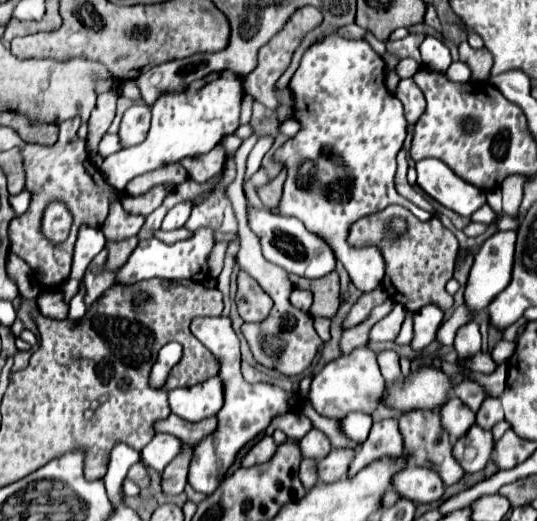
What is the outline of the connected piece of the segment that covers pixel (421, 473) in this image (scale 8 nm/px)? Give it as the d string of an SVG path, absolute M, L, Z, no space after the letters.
M411 464L399 470L391 478L391 484L401 498L411 500L415 504L435 502L443 496L443 490L445 490L445 486L441 484L441 478L433 470L417 468Z

